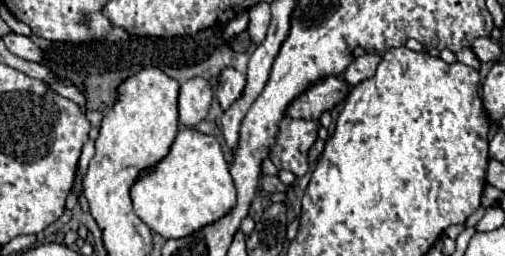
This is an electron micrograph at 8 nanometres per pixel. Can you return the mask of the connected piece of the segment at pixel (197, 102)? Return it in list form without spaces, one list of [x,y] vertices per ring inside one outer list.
[[[190,78],[180,86],[180,98],[178,98],[178,112],[180,112],[180,124],[194,128],[198,122],[202,122],[210,110],[212,104],[212,84],[206,78]]]

